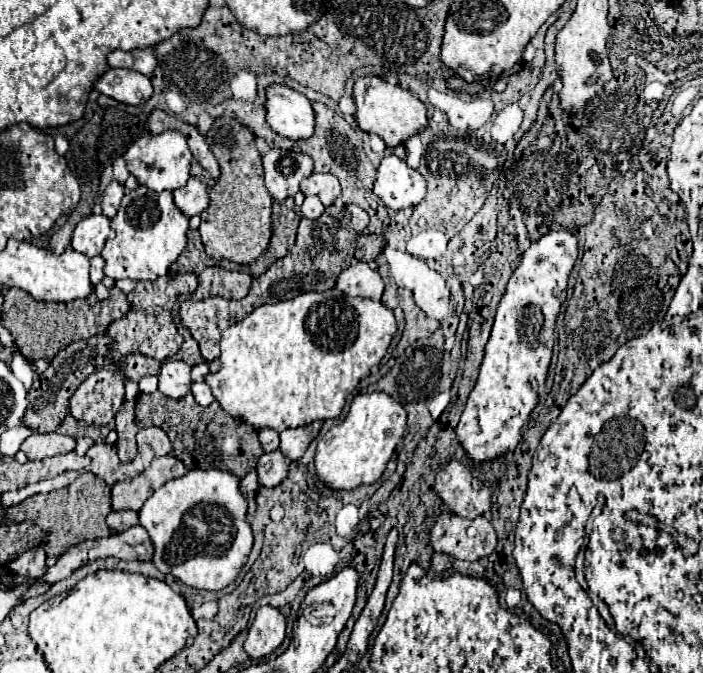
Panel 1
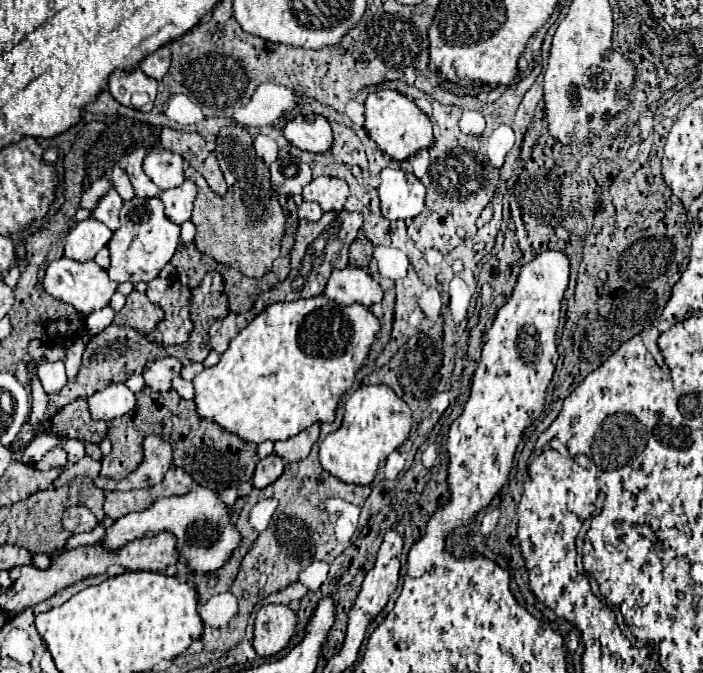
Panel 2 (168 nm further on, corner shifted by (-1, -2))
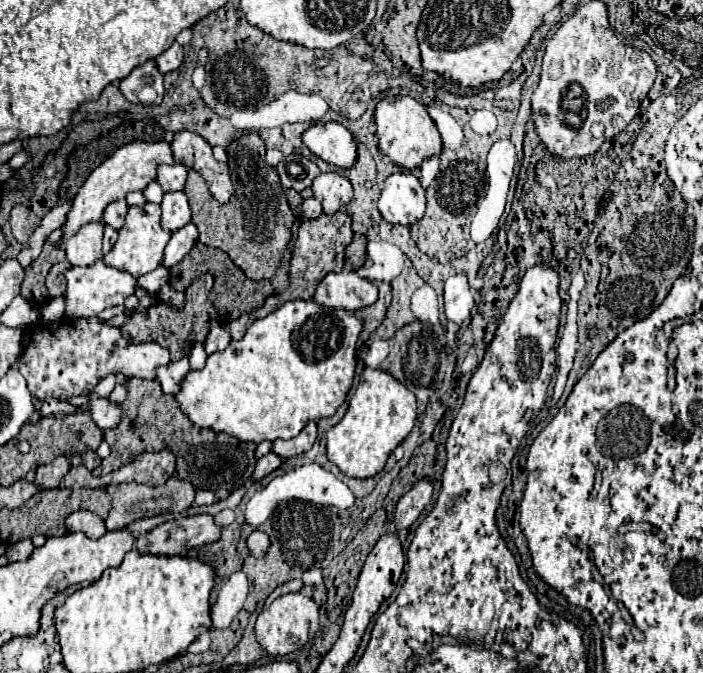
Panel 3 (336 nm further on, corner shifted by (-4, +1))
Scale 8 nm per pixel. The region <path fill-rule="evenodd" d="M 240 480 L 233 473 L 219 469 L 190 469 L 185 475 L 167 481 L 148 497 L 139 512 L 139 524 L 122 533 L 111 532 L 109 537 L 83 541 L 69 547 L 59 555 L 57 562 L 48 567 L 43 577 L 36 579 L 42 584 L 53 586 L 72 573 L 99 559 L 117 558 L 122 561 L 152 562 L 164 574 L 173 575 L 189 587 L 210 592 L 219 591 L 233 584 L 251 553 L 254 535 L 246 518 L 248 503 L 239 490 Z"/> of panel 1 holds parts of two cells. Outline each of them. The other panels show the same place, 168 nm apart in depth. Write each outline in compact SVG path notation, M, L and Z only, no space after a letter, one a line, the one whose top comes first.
M190 469L183 477L167 481L148 497L139 512L139 525L151 537L155 549L152 563L161 573L169 573L189 587L210 592L234 583L254 542L249 519L246 518L248 503L239 486L240 480L233 473L219 469Z
M137 524L135 527L130 527L130 529L122 533L111 532L109 537L87 540L79 543L79 545L69 547L69 549L64 550L64 553L59 555L57 562L53 566L47 568L43 577L39 577L36 580L42 584L53 586L55 583L70 577L72 573L80 569L80 567L83 567L83 565L92 563L92 561L117 558L122 561L152 562L154 553L155 549L149 533L141 525Z

